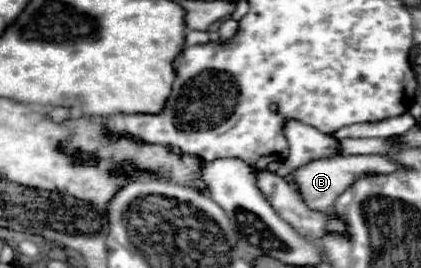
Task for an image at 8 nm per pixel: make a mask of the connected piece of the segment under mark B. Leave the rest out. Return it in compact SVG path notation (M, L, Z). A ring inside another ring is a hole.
M371 154L371 156L335 156L335 158L325 158L325 160L315 160L309 162L307 166L301 166L295 170L295 184L299 186L305 202L313 210L329 210L333 202L347 190L351 188L363 174L393 174L401 170L403 166L387 156Z

